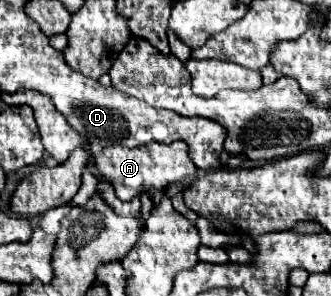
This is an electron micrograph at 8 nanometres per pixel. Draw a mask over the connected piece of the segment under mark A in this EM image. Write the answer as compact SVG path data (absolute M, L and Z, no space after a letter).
M185 142L171 144L147 144L139 148L123 148L123 146L107 146L95 156L97 170L109 178L117 196L123 202L129 202L133 196L149 190L163 190L167 184L189 178L197 172L195 164L189 158L189 148Z

